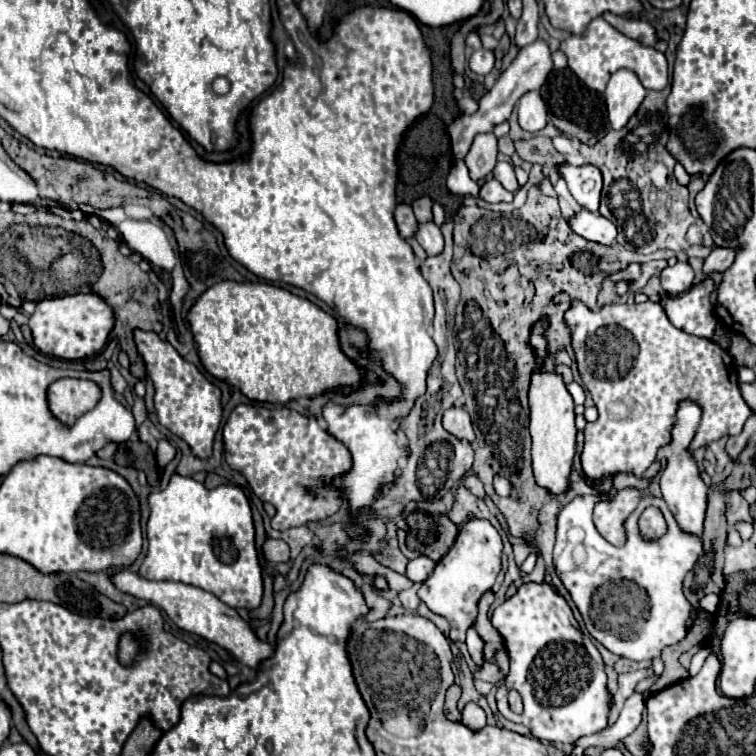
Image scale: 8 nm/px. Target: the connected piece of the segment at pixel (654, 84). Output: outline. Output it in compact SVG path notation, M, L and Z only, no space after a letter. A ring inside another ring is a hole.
M596 18L588 24L586 34L580 36L570 36L560 44L560 50L566 54L568 58L568 68L582 80L592 91L603 93L608 78L620 70L620 68L630 68L632 72L636 72L636 76L640 78L640 82L644 84L644 88L648 90L662 90L668 84L668 64L666 64L666 56L662 52L658 52L656 48L644 48L640 42L624 36L622 32L618 32L616 28L612 28L606 20Z

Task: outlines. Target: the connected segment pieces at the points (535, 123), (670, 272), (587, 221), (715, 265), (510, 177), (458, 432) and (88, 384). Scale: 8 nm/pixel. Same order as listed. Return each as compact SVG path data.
M538 90L526 92L518 100L518 122L522 130L536 134L546 126L546 118L548 118L548 110Z
M676 262L674 266L666 266L662 270L660 282L662 282L662 288L668 294L680 294L680 292L684 292L686 288L692 286L694 272L686 262Z
M582 210L570 220L570 228L590 242L598 242L602 246L612 246L616 242L618 230L614 222L604 218L600 212Z
M714 246L710 256L704 262L704 272L706 274L714 274L714 272L724 272L732 262L734 262L736 250L734 248L720 248Z
M498 162L496 168L494 168L494 178L508 190L508 192L516 192L520 186L518 186L518 180L516 180L516 174L514 174L514 166L510 162Z
M450 408L444 412L444 428L462 440L472 442L474 440L474 430L472 430L472 422L470 416L464 408Z
M60 378L48 388L48 406L56 420L72 426L82 414L92 410L102 396L102 390L92 380Z

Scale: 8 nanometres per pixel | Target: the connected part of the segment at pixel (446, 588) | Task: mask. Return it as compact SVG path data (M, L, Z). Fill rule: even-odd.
M468 520L464 528L460 530L454 546L448 550L448 554L436 564L434 572L428 576L426 582L422 582L418 596L426 606L448 618L452 630L450 636L452 640L464 640L466 638L466 628L474 624L476 620L476 606L480 596L492 588L500 568L502 568L502 538L498 530L488 522L488 520Z

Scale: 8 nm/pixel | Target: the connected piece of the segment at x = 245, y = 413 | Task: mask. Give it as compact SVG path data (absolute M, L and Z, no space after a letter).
M240 404L232 410L228 422L224 424L224 458L232 470L240 472L248 480L250 488L262 502L274 504L278 512L272 518L272 526L276 530L302 526L336 514L344 492L332 486L332 482L348 474L352 468L352 456L348 448L328 430L324 430L314 418L302 416L300 412L286 406L266 408L262 404Z

